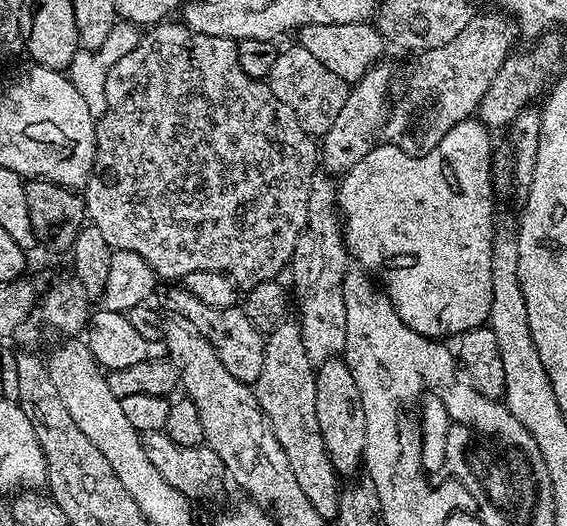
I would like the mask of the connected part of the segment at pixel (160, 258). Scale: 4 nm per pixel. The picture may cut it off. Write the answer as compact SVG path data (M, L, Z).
M181 22L170 23L153 25L147 31L150 33L143 35L122 55L120 62L108 70L104 86L106 113L96 120L96 158L84 189L86 215L92 227L104 234L104 242L108 242L111 250L140 254L154 275L163 281L178 282L193 271L214 271L225 273L239 289L249 290L260 282L275 279L279 275L277 272L289 265L308 218L308 190L314 173L320 168L320 148L315 137L302 129L294 111L272 94L266 80L253 80L244 74L235 41L216 38L216 34L193 32Z

